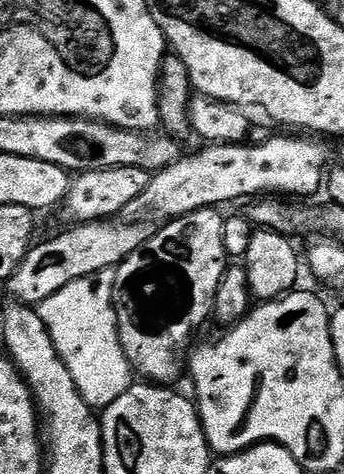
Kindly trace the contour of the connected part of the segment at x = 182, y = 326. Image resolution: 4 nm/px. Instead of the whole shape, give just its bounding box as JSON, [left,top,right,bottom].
[114,207,229,385]

